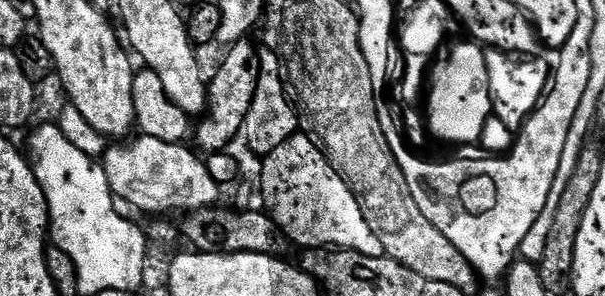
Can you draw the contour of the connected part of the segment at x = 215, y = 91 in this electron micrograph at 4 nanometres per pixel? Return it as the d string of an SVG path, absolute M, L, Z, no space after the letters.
M244 38L238 43L229 44L226 56L222 59L222 64L211 74L208 79L208 98L206 100L206 110L201 116L200 122L197 124L196 135L198 131L198 147L197 150L202 153L213 153L216 151L227 150L231 145L230 142L234 138L243 134L246 118L248 117L248 109L252 109L252 101L256 97L256 89L258 82L262 76L262 51L256 44L250 43L249 38Z

